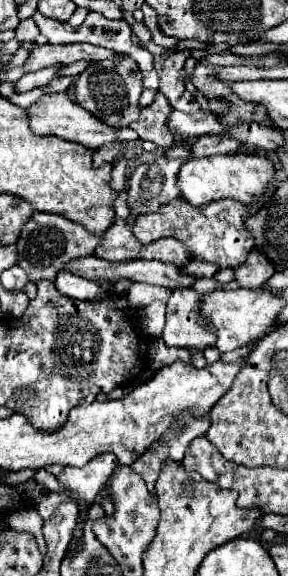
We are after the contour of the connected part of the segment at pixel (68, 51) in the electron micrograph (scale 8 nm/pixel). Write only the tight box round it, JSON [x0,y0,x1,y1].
[24,43,114,71]

